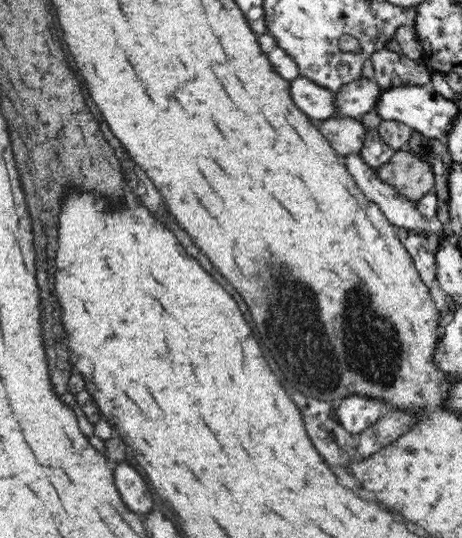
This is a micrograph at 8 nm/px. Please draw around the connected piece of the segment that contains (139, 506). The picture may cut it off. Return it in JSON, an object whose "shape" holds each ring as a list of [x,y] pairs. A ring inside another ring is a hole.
{"shape":[[[113,463],[114,483],[123,502],[127,502],[127,506],[131,506],[133,512],[137,514],[147,514],[153,508],[153,500],[151,500],[151,492],[147,490],[147,482],[143,480],[143,476],[129,464]]]}

